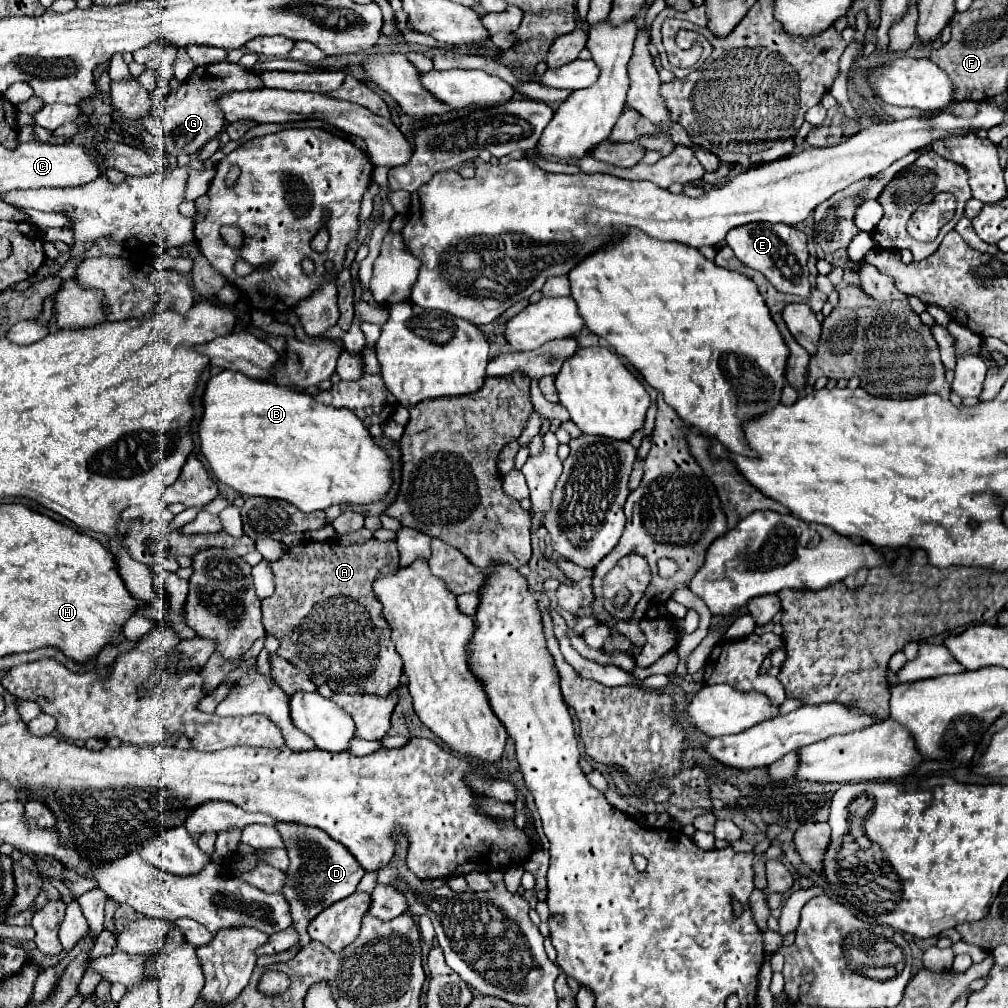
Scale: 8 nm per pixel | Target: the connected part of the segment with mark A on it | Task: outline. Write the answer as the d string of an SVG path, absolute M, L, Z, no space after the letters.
M368 540L364 544L352 544L352 546L344 546L338 542L304 542L304 544L296 544L292 548L288 548L284 552L284 556L276 562L270 564L270 570L274 574L274 584L276 590L270 598L262 600L262 624L266 628L268 634L274 634L280 640L280 656L284 660L288 660L290 664L294 664L296 668L300 668L302 672L306 672L310 676L310 680L320 686L320 684L328 684L332 688L332 692L366 692L366 694L380 694L386 696L386 692L392 692L396 686L400 686L400 676L402 676L402 660L400 654L396 652L394 642L390 640L390 626L382 616L382 604L376 598L374 590L372 590L372 582L386 572L396 572L398 570L398 550L394 542L378 542L378 540Z

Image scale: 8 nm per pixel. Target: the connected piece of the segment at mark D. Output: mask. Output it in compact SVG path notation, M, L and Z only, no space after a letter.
M276 822L276 830L280 832L286 852L290 856L282 894L286 896L290 904L292 924L296 932L300 934L298 948L302 948L304 944L310 942L310 936L306 930L310 920L314 920L314 916L318 916L324 908L356 892L356 886L366 872L342 844L332 840L320 828L312 828L312 826L304 826L296 822Z

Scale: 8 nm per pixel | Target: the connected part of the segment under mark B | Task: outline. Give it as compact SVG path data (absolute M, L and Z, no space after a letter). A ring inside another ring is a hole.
M224 370L210 378L204 392L200 442L202 454L220 482L232 486L246 498L264 496L286 500L306 514L326 510L332 504L372 504L382 500L392 488L392 460L374 442L354 412L320 404L308 394L298 394L272 382L252 380L240 372Z

